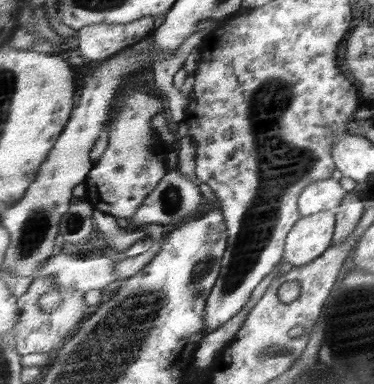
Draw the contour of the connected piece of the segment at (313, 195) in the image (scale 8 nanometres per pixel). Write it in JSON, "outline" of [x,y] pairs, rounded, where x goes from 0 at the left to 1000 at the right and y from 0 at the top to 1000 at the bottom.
{"outline":[[[893,464],[834,479],[813,492],[810,510],[802,513],[799,531],[810,568],[861,549],[901,549],[930,505],[930,495]]]}

